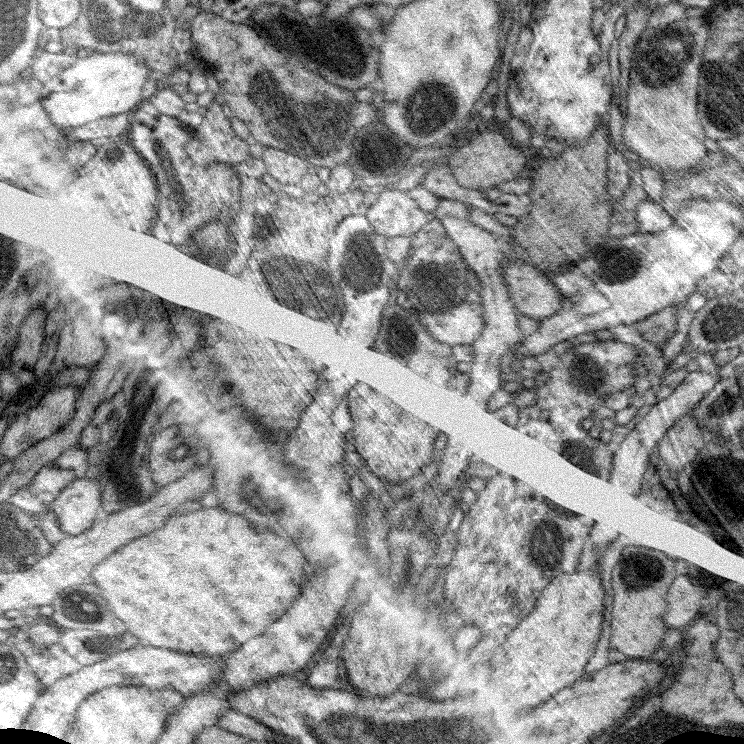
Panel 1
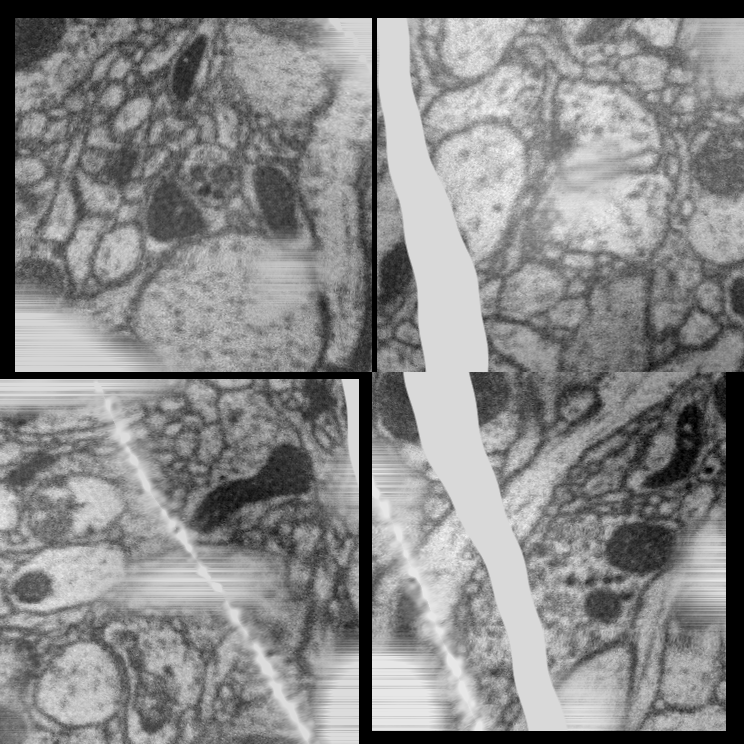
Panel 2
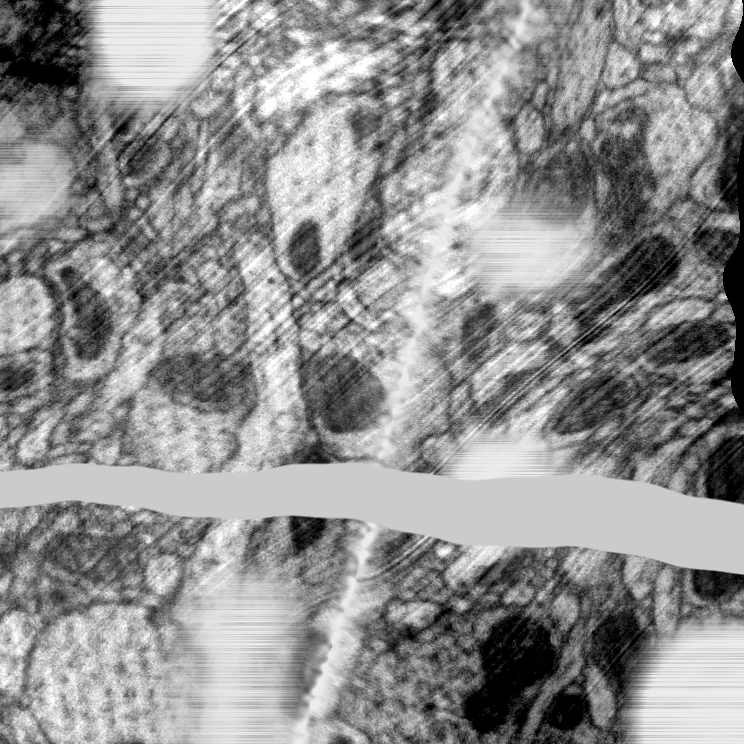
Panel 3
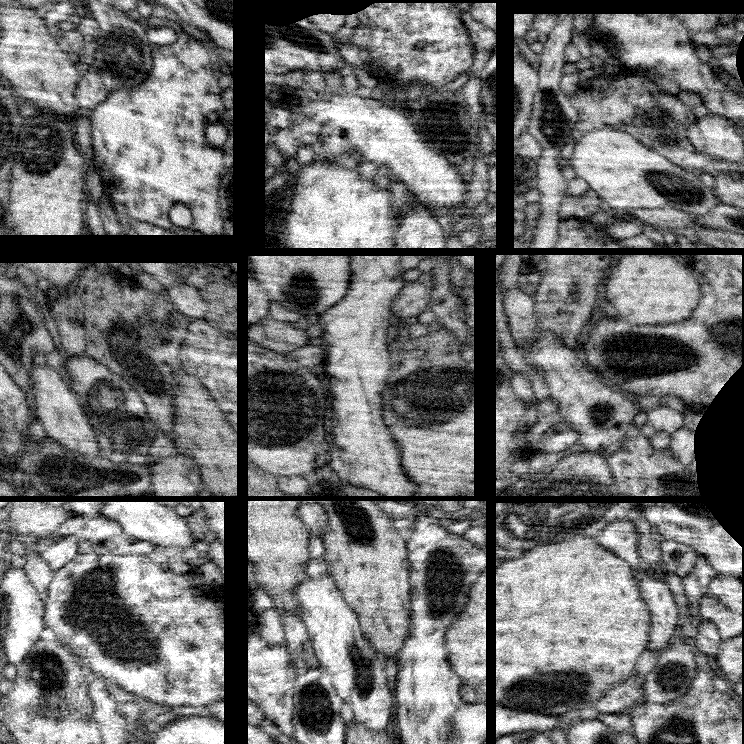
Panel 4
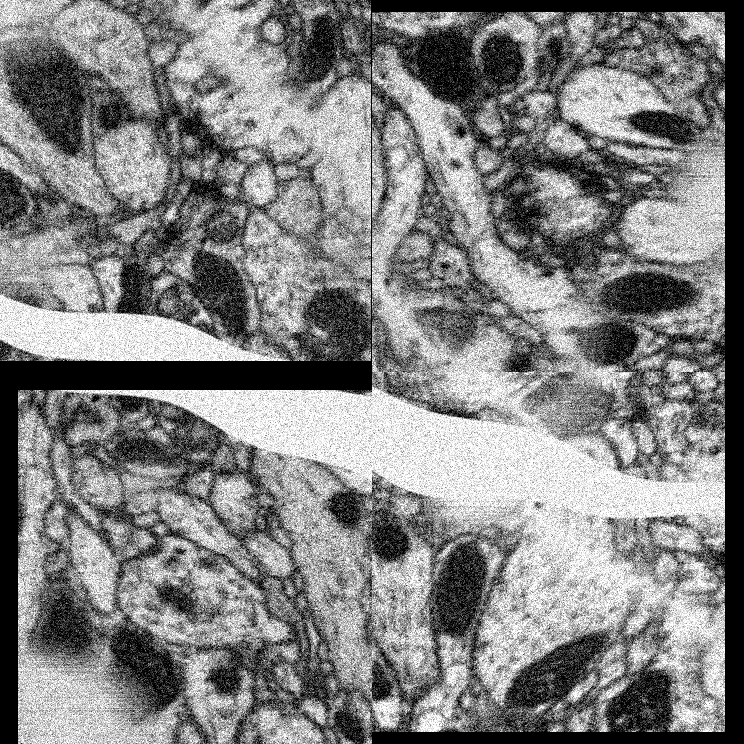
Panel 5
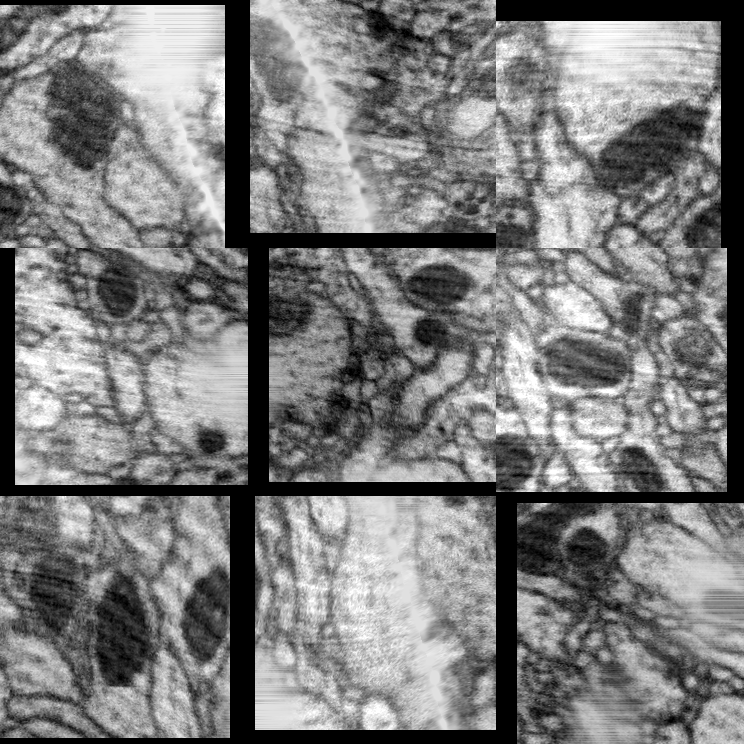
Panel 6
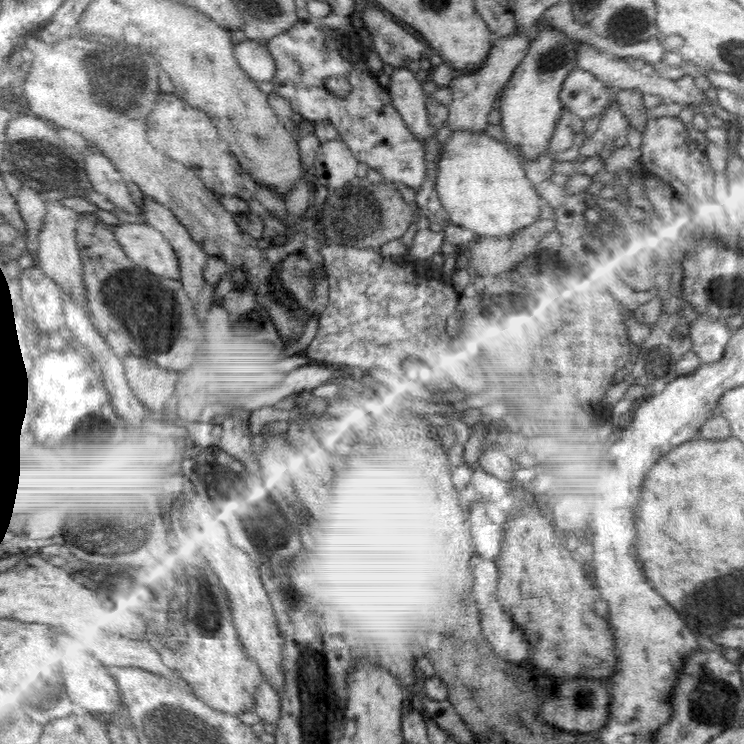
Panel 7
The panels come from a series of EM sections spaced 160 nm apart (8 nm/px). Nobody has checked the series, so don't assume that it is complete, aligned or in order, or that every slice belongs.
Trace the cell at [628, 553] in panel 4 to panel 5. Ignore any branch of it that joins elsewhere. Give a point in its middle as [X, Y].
[619, 431]

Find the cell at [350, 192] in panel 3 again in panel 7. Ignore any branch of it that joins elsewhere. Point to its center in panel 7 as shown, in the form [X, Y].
[477, 180]

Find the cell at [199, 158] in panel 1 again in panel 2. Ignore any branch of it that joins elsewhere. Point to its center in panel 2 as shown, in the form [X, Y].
[200, 630]

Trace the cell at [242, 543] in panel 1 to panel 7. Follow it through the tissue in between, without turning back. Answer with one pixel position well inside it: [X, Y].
[712, 534]

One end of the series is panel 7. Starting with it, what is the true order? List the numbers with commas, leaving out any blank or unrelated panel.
7, 6, 5, 4, 3, 2, 1

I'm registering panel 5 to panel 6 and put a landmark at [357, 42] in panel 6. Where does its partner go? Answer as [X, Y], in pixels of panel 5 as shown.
[304, 288]

